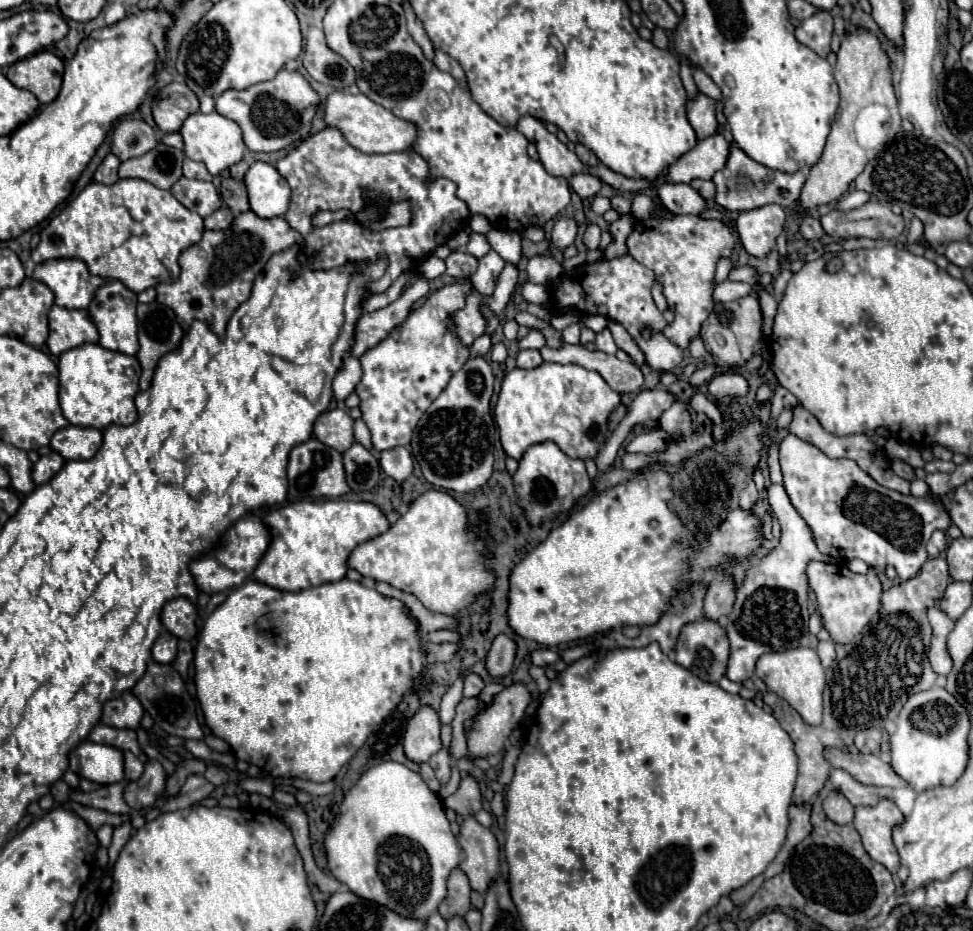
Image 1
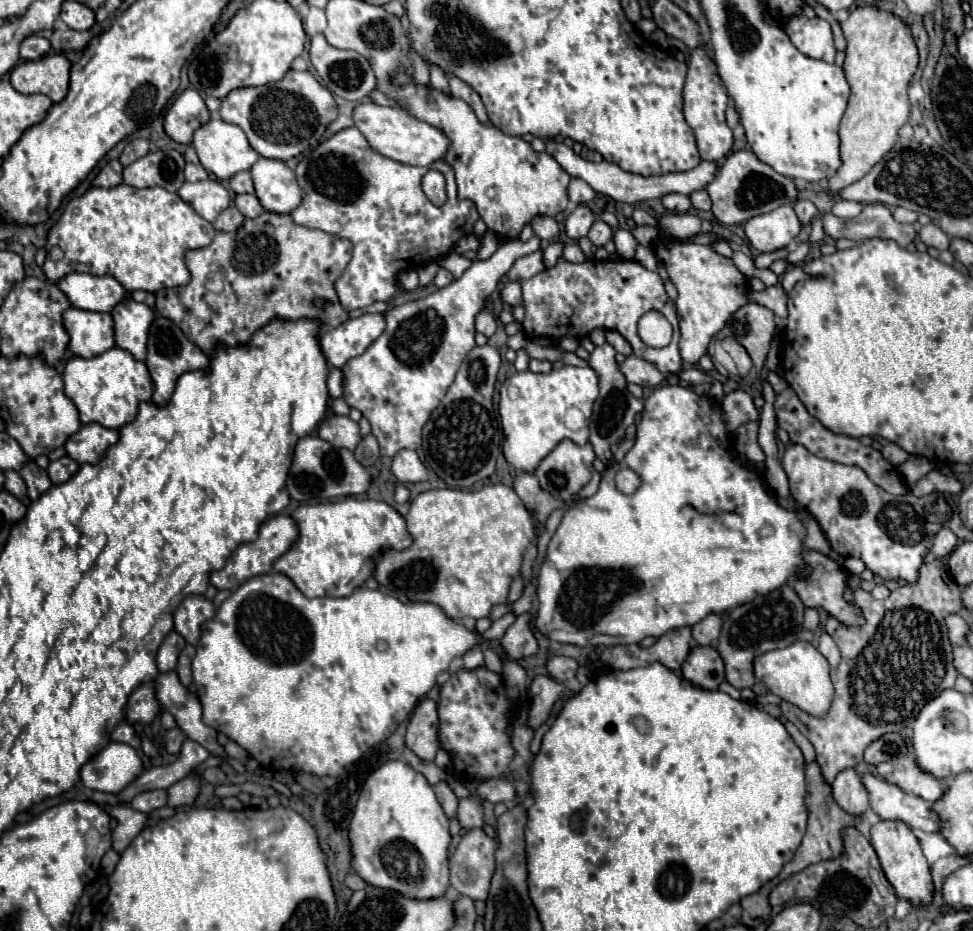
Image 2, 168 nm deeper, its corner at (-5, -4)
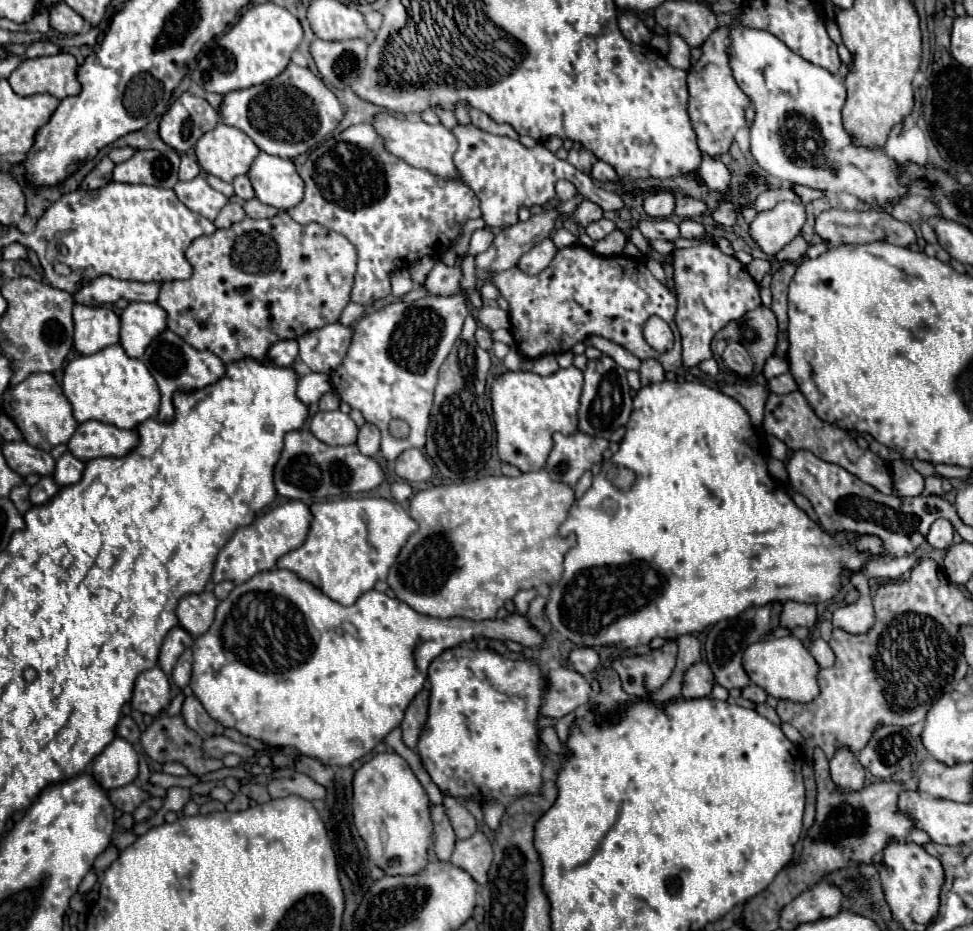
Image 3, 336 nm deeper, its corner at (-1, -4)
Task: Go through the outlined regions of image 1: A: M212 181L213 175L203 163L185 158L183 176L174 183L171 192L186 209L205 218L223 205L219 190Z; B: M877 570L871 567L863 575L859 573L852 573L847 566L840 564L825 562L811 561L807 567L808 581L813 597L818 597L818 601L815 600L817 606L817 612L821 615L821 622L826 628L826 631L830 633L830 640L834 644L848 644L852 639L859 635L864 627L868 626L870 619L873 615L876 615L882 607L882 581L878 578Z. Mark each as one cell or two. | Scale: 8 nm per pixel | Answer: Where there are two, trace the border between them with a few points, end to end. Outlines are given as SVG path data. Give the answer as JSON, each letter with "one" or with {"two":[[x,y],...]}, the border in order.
{"A":{"two":[[183,176],[197,178],[211,182]]},"B":"one"}

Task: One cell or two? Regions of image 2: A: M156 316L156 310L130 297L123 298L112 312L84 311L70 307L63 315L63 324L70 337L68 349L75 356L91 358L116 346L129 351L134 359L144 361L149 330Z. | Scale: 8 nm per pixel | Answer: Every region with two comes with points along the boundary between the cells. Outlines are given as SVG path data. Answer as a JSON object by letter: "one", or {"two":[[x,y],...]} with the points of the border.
{"A":{"two":[[112,312],[113,336],[116,345]]}}

